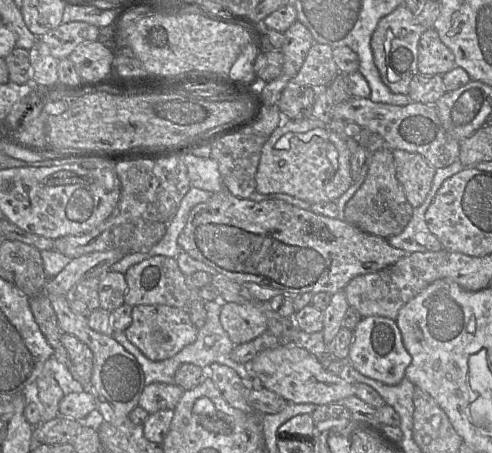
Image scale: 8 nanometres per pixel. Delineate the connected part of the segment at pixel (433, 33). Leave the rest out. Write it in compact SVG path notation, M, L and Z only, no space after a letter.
M432 27L427 28L421 35L418 44L418 72L423 75L443 75L457 67L452 51L442 43L438 32Z

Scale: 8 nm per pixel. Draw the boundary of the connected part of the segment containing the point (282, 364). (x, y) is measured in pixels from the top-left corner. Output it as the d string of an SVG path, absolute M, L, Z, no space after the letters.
M281 345L264 350L251 361L249 368L262 387L293 404L326 405L338 403L355 394L355 383L346 377L328 372L320 361L301 345Z

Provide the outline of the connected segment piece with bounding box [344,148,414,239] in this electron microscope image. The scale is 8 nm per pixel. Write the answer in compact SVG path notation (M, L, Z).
M389 148L377 150L371 156L364 183L345 205L344 220L370 235L388 239L404 230L412 218L413 210L402 185L396 178L392 150Z

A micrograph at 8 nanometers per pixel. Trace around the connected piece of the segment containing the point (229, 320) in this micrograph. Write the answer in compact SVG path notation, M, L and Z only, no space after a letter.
M225 302L220 321L234 345L249 342L268 330L268 319L255 303Z

